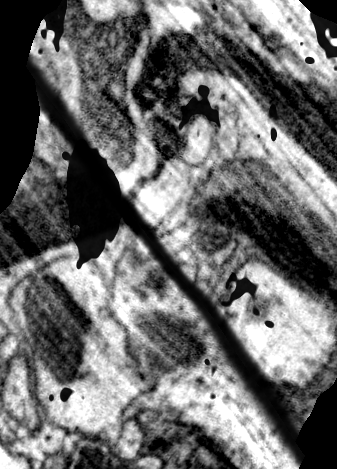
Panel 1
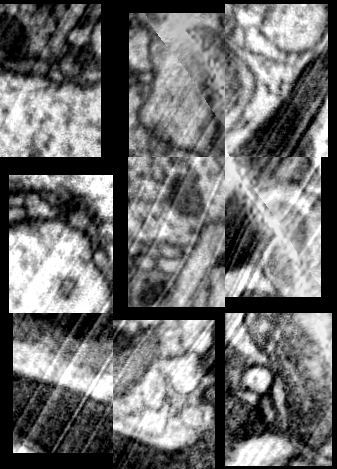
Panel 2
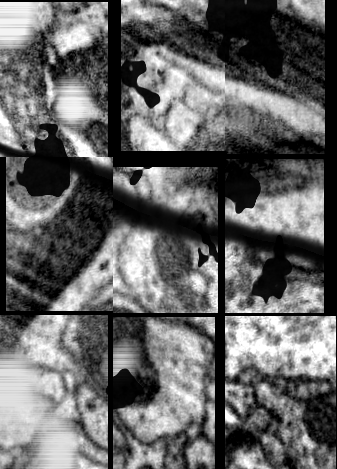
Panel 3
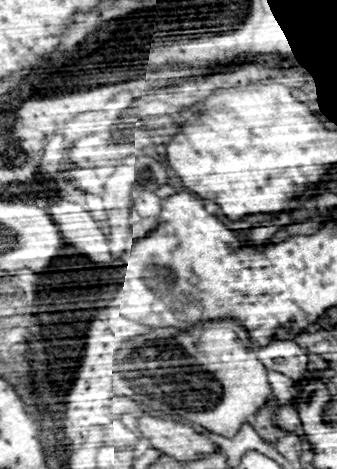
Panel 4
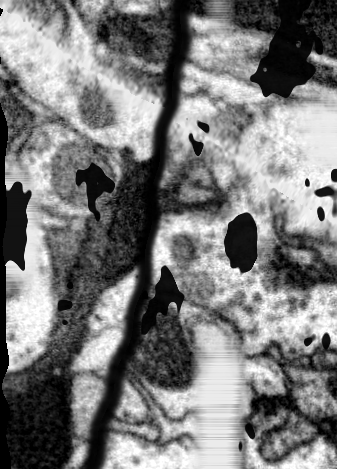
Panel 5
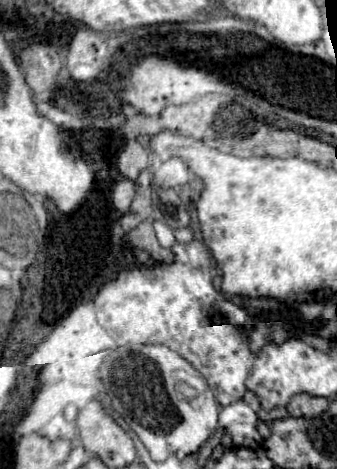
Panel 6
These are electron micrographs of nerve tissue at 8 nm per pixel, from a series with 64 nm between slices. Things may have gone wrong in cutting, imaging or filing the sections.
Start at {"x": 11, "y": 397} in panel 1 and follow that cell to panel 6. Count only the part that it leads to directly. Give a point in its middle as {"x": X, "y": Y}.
{"x": 115, "y": 448}

